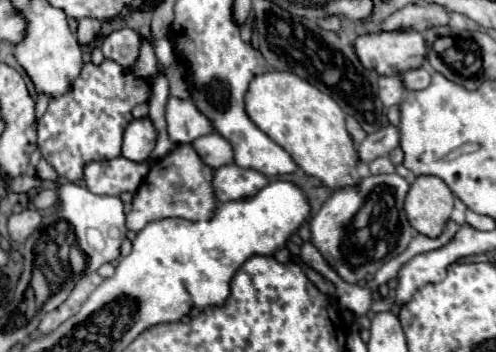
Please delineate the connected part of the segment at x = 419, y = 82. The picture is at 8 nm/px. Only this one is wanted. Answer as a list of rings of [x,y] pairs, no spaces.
[[[419,67],[419,69],[411,69],[411,71],[403,73],[401,79],[403,79],[407,89],[425,89],[431,81],[431,73],[427,69]]]

